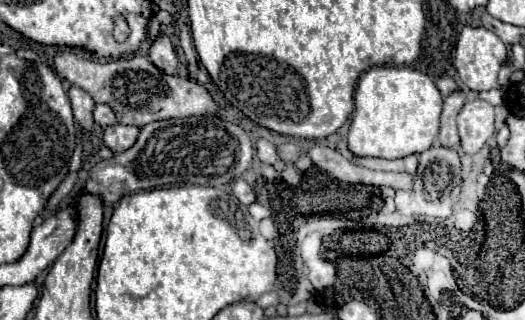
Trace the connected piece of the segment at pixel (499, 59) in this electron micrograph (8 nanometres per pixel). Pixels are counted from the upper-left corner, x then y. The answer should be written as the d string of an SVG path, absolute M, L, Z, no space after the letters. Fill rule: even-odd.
M464 25L462 27L458 43L456 43L456 57L454 57L454 67L460 75L462 85L466 85L472 91L488 91L488 89L496 89L496 87L504 89L496 81L504 59L506 59L506 45L496 33L488 31L482 25L478 25L478 27Z

